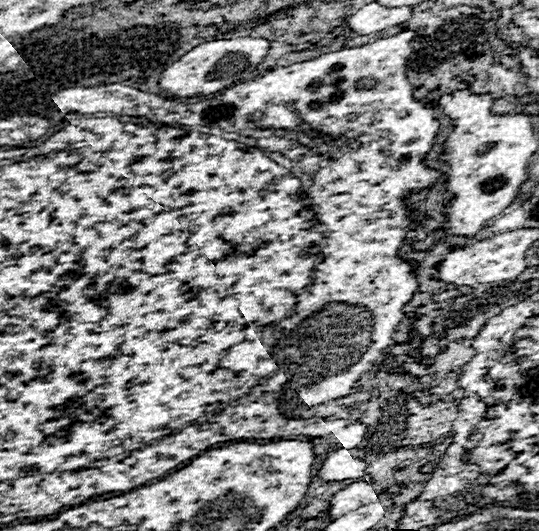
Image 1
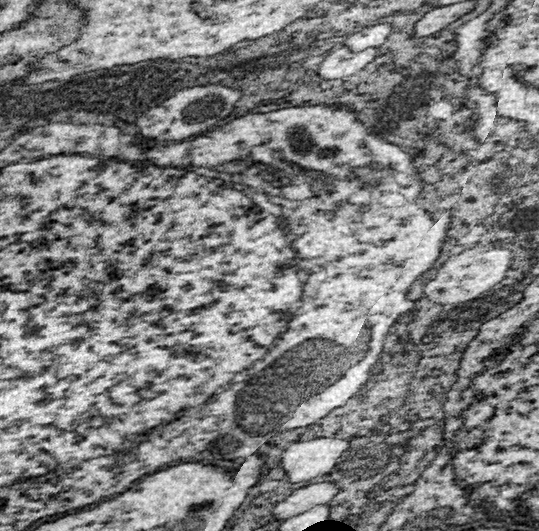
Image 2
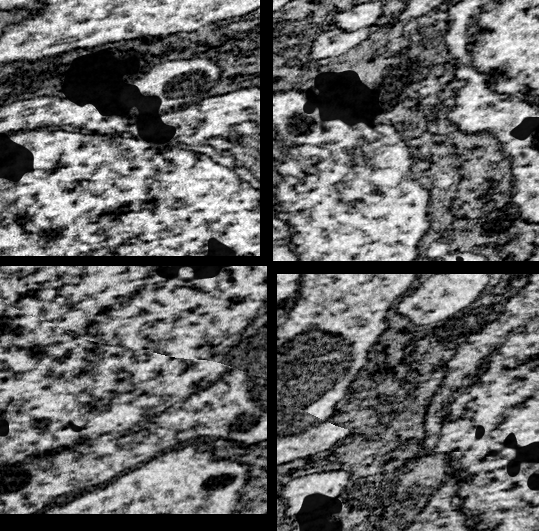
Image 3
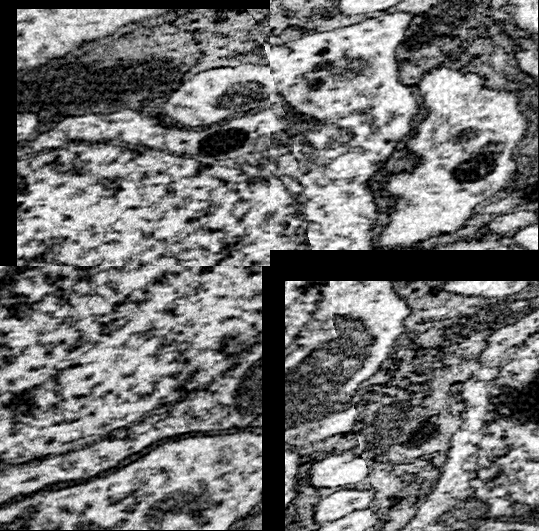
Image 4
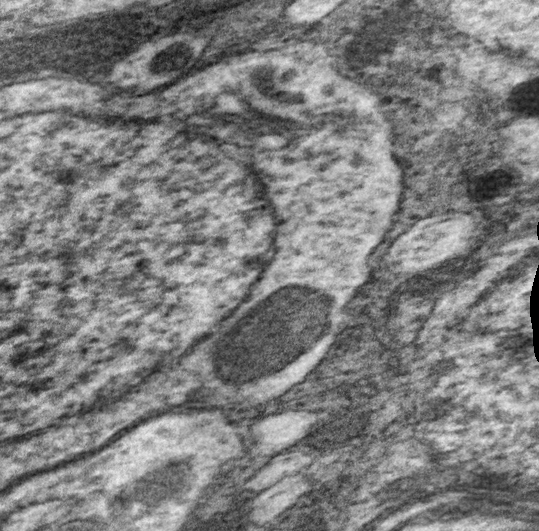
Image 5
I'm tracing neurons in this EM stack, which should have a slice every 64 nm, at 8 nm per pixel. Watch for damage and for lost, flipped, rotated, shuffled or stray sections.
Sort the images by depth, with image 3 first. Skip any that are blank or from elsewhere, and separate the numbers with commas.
3, 2, 5, 1, 4

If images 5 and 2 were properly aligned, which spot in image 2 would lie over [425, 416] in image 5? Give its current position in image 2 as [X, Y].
[464, 444]

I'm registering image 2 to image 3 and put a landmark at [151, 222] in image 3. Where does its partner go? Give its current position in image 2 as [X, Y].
[167, 251]

